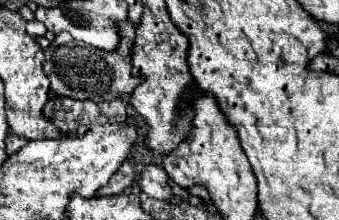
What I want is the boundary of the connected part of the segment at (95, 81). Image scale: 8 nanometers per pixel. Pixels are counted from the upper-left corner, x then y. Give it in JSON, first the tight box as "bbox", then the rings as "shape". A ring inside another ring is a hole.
{"bbox":[44,21,142,103],"shape":[[[130,21],[120,25],[122,43],[118,51],[100,51],[86,43],[78,43],[70,33],[58,33],[54,41],[44,49],[44,71],[50,79],[50,89],[60,97],[70,99],[90,99],[94,103],[112,101],[130,95],[142,77],[132,75],[132,45],[136,39],[136,29]]]}

